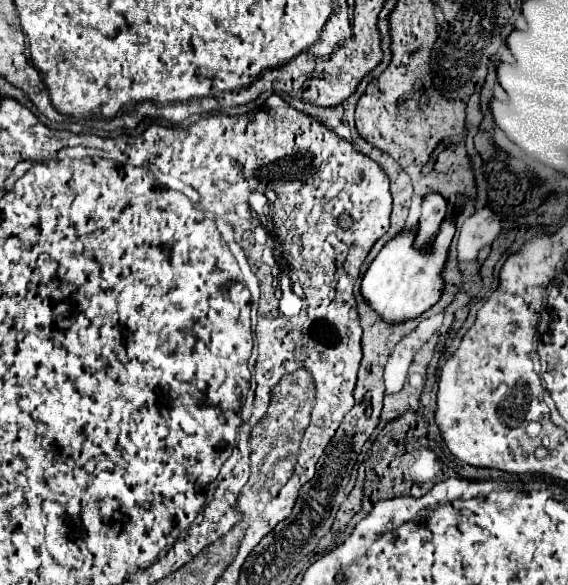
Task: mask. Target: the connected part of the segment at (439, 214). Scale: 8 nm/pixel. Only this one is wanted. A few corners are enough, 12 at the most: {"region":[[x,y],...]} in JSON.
{"region":[[428,192],[422,202],[416,240],[418,250],[432,240],[446,218],[446,200]]}

